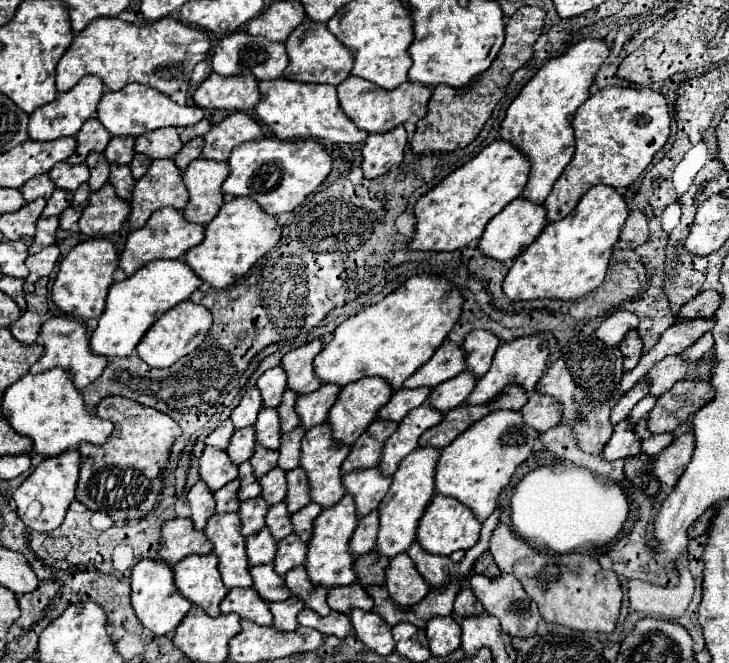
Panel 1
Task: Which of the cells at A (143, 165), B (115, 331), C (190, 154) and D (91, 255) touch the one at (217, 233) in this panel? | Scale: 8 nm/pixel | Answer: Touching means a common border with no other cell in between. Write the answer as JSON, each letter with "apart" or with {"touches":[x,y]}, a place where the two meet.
{"A":"apart","B":{"touches":[192,269]},"C":"apart","D":"apart"}

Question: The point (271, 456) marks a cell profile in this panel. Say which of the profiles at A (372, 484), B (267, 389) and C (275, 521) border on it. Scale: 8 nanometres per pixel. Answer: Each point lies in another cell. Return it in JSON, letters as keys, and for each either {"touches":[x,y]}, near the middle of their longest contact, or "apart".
{"A":"apart","B":"apart","C":"apart"}

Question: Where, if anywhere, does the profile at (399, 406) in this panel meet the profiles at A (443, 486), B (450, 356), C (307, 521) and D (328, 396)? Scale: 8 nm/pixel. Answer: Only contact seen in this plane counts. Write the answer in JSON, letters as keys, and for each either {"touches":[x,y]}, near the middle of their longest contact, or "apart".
{"A":"apart","B":{"touches":[416,387]},"C":"apart","D":"apart"}

